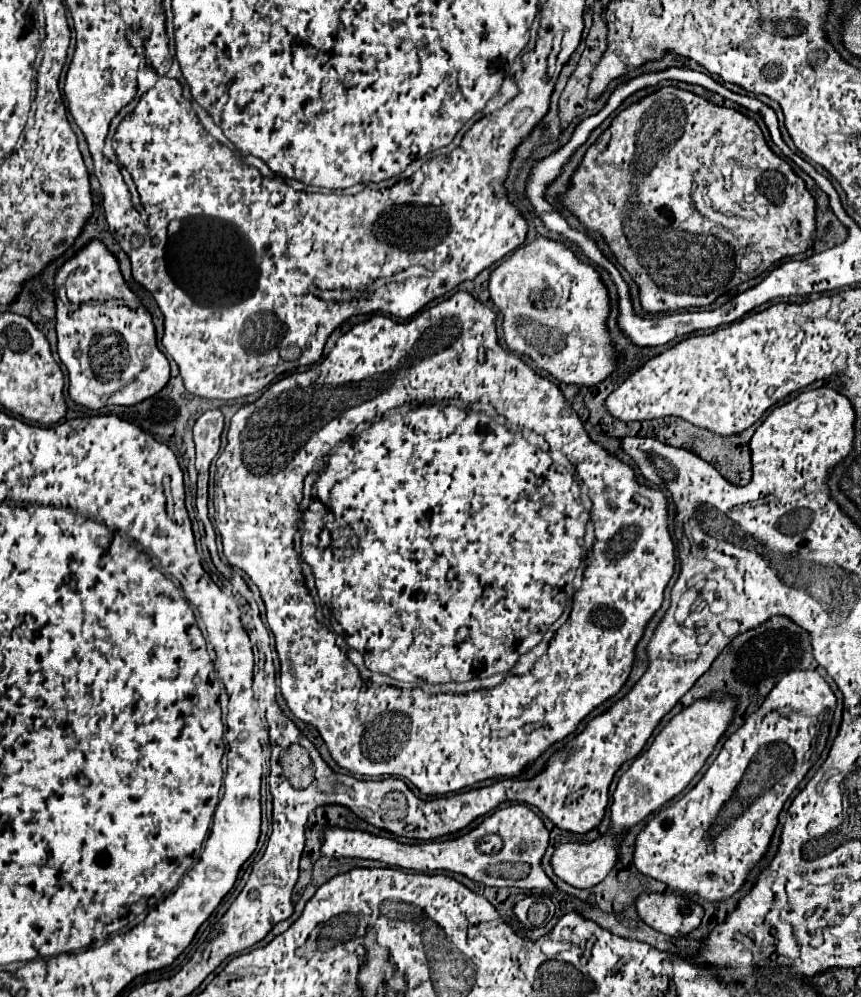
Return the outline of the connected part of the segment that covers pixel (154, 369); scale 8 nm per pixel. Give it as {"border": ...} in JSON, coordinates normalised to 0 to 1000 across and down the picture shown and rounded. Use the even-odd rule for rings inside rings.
{"border":[[[107,242],[86,260],[74,264],[65,274],[65,334],[67,334],[67,356],[79,370],[81,398],[91,406],[102,410],[118,410],[123,406],[158,406],[167,400],[179,398],[197,380],[197,366],[190,354],[181,348],[181,332],[174,314],[163,300],[149,290],[139,276],[135,258],[116,244]],[[172,346],[174,356],[160,356]]]}

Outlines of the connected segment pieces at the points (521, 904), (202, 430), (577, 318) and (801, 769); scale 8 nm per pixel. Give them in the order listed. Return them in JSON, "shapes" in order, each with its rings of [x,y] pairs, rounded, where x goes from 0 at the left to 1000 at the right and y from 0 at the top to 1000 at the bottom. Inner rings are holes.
{"shapes":[[[[611,900],[611,902],[606,902],[606,904],[602,904],[599,906],[599,910],[597,910],[597,916],[599,916],[599,920],[613,930],[613,922],[611,922],[611,916],[613,916],[613,912],[616,908],[620,906],[620,902],[618,900]]],[[[256,410],[239,412],[228,420],[225,444],[228,444],[228,472],[230,472],[230,496],[228,501],[242,498],[242,470],[256,450],[256,436],[260,430],[260,416]]],[[[625,238],[616,246],[602,248],[571,272],[567,290],[585,316],[583,328],[590,350],[611,354],[648,382],[685,388],[718,370],[720,354],[704,330],[708,316],[706,290],[697,274],[676,264],[655,244]]],[[[918,673],[913,675],[890,697],[885,709],[876,713],[864,727],[859,727],[839,747],[834,759],[815,777],[815,781],[785,805],[767,811],[739,838],[734,866],[749,879],[764,882],[780,892],[794,896],[811,896],[822,904],[839,904],[850,900],[864,886],[869,874],[887,860],[897,836],[904,827],[904,815],[908,813],[918,795],[938,775],[959,749],[964,725],[971,709],[971,699],[964,687],[948,673]],[[878,759],[878,789],[883,795],[859,797],[859,787],[866,779],[866,771]]]]}

